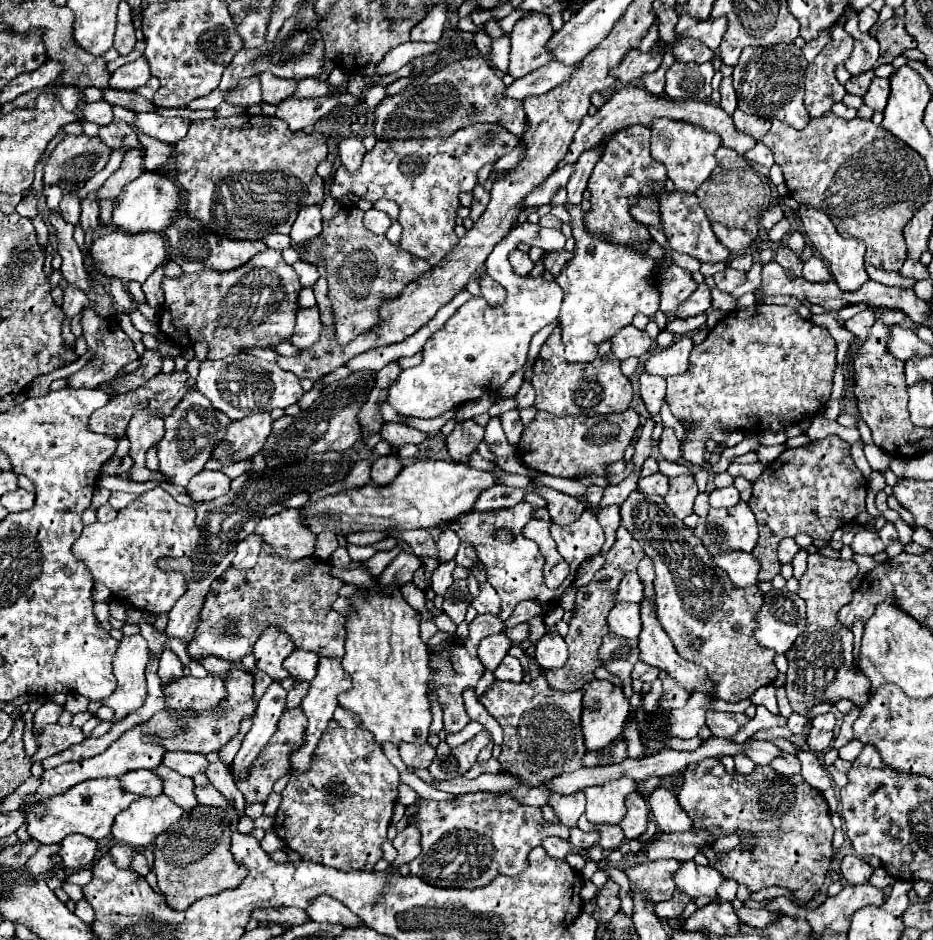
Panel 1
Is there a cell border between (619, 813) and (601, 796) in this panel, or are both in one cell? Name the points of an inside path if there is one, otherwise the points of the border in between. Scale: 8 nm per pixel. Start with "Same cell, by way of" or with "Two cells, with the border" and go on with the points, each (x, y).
Same cell, by way of (613, 811)

